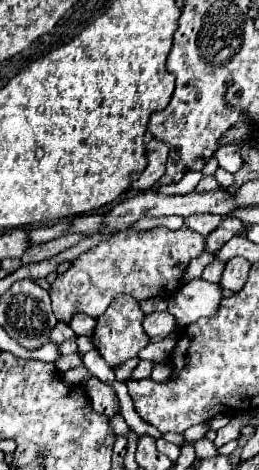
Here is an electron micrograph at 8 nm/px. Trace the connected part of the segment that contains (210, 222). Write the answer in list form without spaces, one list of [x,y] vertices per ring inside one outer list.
[[[191,214],[191,216],[187,216],[187,228],[197,230],[199,234],[207,236],[221,224],[221,220],[223,218],[219,218],[215,214]]]

